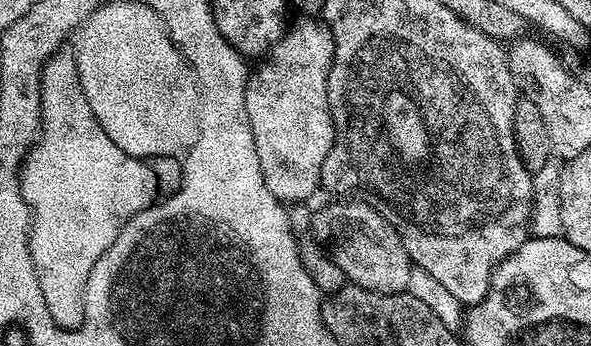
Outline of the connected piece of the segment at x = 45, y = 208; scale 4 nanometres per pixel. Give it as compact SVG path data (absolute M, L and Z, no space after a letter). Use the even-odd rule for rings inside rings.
M60 48L52 53L51 59L43 66L43 72L39 75L39 91L43 97L41 107L41 133L34 146L31 147L19 175L19 191L23 193L23 205L27 207L30 214L29 225L31 227L31 264L35 268L35 277L39 287L39 293L43 296L43 303L47 305L47 310L51 314L51 319L63 327L65 330L73 330L83 323L83 289L87 283L87 277L96 269L99 257L106 255L108 251L115 245L115 237L120 228L126 224L130 218L136 214L143 213L148 206L156 201L155 198L155 174L150 170L148 163L141 158L134 158L125 152L121 152L121 148L117 148L117 144L113 144L113 140L109 140L109 136L105 136L105 132L101 128L101 124L97 124L97 120L93 116L93 112L89 108L89 100L85 100L85 92L81 88L81 80L77 72L77 60L75 59L75 51L71 48Z

